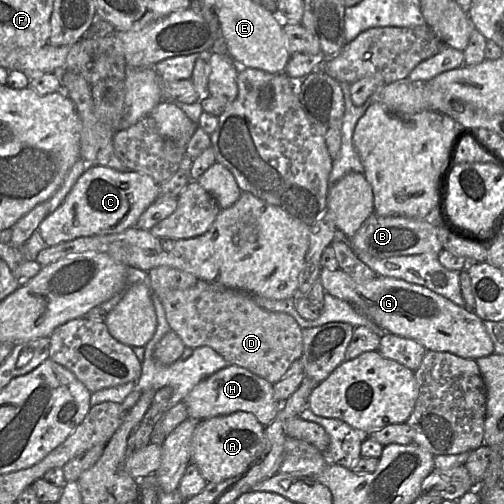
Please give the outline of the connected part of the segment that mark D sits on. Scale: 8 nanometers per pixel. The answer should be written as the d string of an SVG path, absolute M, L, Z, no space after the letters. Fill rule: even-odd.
M198 279L197 284L169 292L160 300L166 319L188 348L208 346L219 353L230 364L248 369L269 383L278 382L303 352L302 329L289 314L268 311L257 304L253 296L244 291L222 287Z

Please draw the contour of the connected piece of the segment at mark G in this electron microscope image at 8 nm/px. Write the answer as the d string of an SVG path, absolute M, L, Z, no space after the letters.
M321 268L319 279L326 292L353 305L384 331L412 339L427 350L449 352L461 358L472 360L494 353L494 344L485 329L483 321L474 312L468 312L466 309L424 286L379 275L369 280L355 280L341 269L332 271Z

